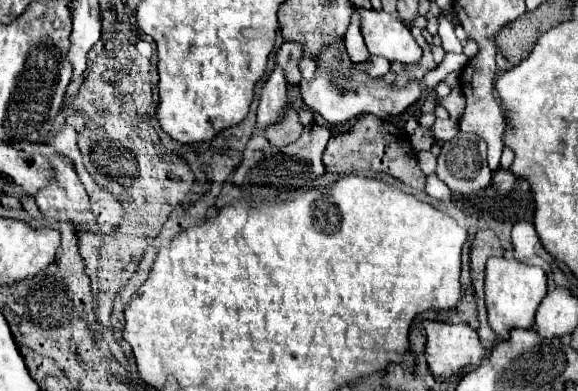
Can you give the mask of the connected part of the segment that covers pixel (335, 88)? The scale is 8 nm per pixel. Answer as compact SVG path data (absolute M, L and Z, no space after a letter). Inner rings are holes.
M344 38L332 42L328 48L324 48L316 58L316 78L314 80L300 80L300 92L308 108L322 114L330 124L342 124L348 122L360 114L374 114L380 118L398 116L402 114L410 104L414 104L414 98L420 98L422 88L432 88L438 82L444 80L448 72L462 70L468 64L468 58L464 54L452 54L446 52L440 66L432 72L424 74L424 80L412 80L404 88L394 88L394 84L384 84L382 78L372 78L368 72L362 72L356 62L350 60Z

